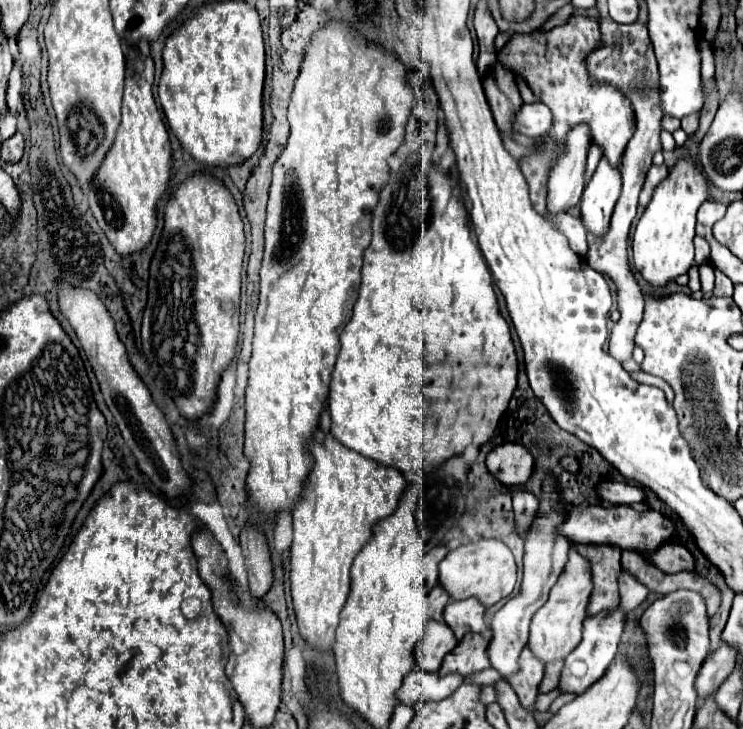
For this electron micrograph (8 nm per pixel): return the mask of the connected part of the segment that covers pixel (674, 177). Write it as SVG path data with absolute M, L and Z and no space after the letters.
M684 155L676 161L674 169L670 169L668 177L654 189L652 201L648 203L644 215L640 217L634 239L632 239L632 253L634 253L634 269L642 275L642 279L652 285L654 289L664 287L668 281L676 279L694 263L694 227L696 227L696 211L708 199L710 183L696 163L694 157Z

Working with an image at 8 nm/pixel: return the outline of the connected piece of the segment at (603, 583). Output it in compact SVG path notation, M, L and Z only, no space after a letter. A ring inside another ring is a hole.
M576 547L582 557L590 561L594 591L588 605L588 615L596 615L598 611L610 609L620 603L618 597L618 573L620 573L620 553L618 547Z

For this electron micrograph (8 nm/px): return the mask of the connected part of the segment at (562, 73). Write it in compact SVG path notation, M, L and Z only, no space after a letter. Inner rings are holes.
M572 15L564 25L558 25L550 31L514 35L508 39L510 43L506 43L498 51L498 61L518 79L522 79L532 89L532 93L550 107L554 115L554 127L548 137L542 137L540 151L520 161L524 179L532 189L532 205L542 217L547 215L546 181L552 165L560 155L566 131L570 131L570 127L588 123L594 143L600 145L610 163L618 163L622 159L630 137L636 131L636 117L630 99L612 83L598 81L588 73L586 57L600 45L600 39L600 23L596 19Z

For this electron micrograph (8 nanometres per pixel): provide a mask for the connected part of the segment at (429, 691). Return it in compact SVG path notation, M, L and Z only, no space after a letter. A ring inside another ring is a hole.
M410 671L398 689L398 703L414 705L418 701L442 701L462 685L462 675L452 673L440 677L438 673Z

